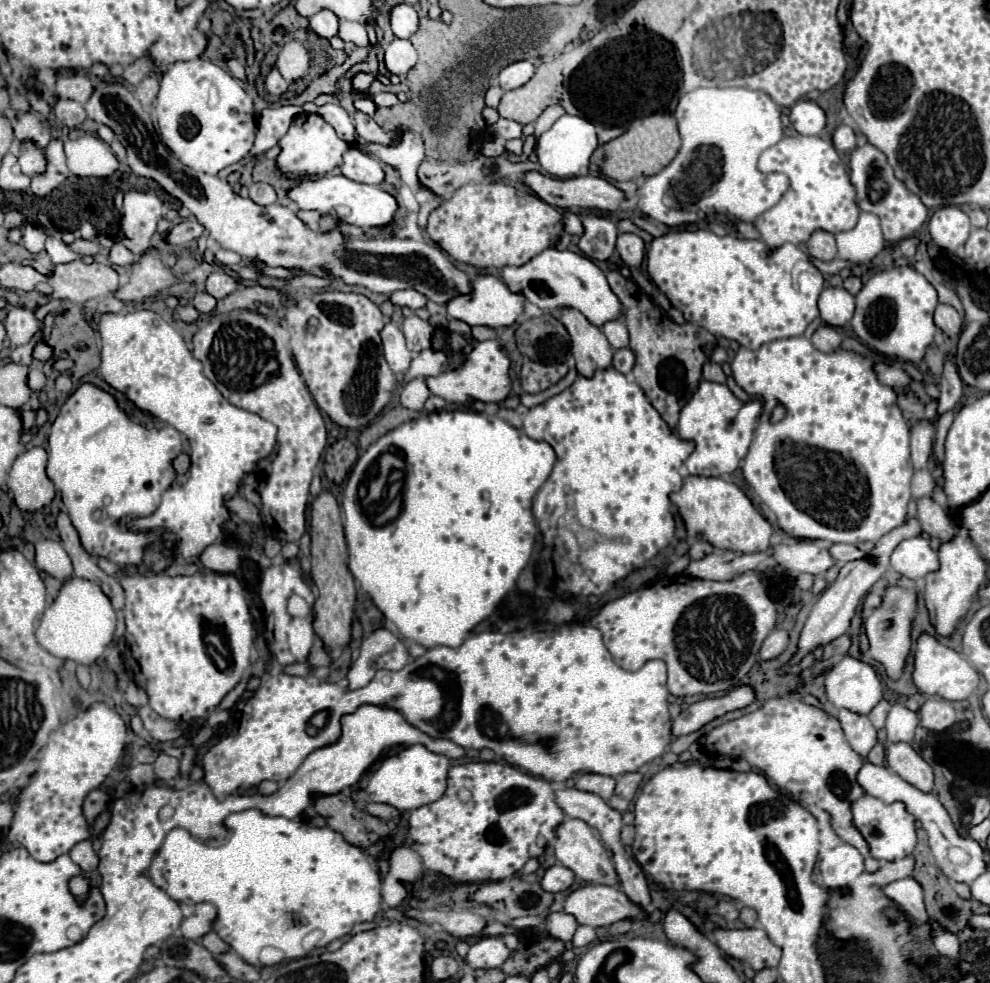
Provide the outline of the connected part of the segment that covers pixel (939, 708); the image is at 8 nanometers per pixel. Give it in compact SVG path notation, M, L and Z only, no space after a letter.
M926 700L920 708L920 724L926 730L942 732L956 722L956 710L946 700Z

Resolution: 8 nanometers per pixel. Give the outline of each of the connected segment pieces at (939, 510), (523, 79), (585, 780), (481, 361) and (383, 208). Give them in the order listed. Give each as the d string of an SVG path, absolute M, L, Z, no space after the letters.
M930 496L920 498L918 502L918 520L922 524L922 532L926 532L928 536L936 536L942 542L950 540L956 532L956 528L952 526L946 510Z
M524 60L524 62L514 62L514 64L506 66L506 68L500 72L498 84L500 84L500 88L502 88L504 92L508 92L508 90L514 90L514 88L524 86L524 84L532 78L532 74L534 74L532 62L528 62L528 60Z
M584 774L576 780L576 788L580 790L586 790L586 792L592 792L592 794L598 794L600 798L608 800L614 792L614 778L610 776L600 776L600 774Z
M484 340L484 342L478 342L472 348L472 352L466 354L466 362L460 368L446 370L438 376L426 378L426 384L432 394L452 404L470 404L472 400L500 404L508 398L512 390L508 370L510 370L510 356L508 352L504 352L504 346L500 344L500 340Z
M324 174L324 176L316 176L314 180L302 178L298 182L298 186L290 188L286 194L292 202L298 204L300 210L318 210L322 214L330 214L338 220L344 220L346 224L354 224L360 228L372 228L372 226L388 224L392 220L392 214L398 208L396 198L390 196L388 192L384 192L382 188L348 180L342 174L338 174L338 176Z

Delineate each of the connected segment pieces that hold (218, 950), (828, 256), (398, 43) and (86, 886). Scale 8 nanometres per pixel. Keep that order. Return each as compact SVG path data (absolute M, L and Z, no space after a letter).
M208 932L204 938L202 938L202 944L204 948L208 948L214 956L220 956L224 952L228 952L228 944L224 944L224 940L220 940L220 936L216 936L216 932Z
M816 230L810 240L806 242L808 252L812 258L818 260L832 260L836 258L836 242L834 242L834 234L824 232L824 230Z
M396 38L388 48L386 48L386 68L392 74L404 76L414 64L416 64L416 50L410 40L400 40Z
M78 874L78 876L70 878L68 886L70 886L70 892L72 892L72 896L76 898L76 902L80 902L80 904L82 904L82 902L86 902L86 898L88 898L88 894L90 894L92 880L90 880L88 876Z

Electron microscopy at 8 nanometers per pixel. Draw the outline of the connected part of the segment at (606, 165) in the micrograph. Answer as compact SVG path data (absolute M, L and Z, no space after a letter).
M668 112L664 120L642 120L642 122L630 124L622 136L614 138L608 144L602 144L596 150L598 154L602 154L602 160L592 156L592 164L600 170L602 176L608 176L612 180L642 180L642 178L654 176L666 164L670 164L678 148L680 148L678 128L676 128L676 122L672 120L672 112Z

